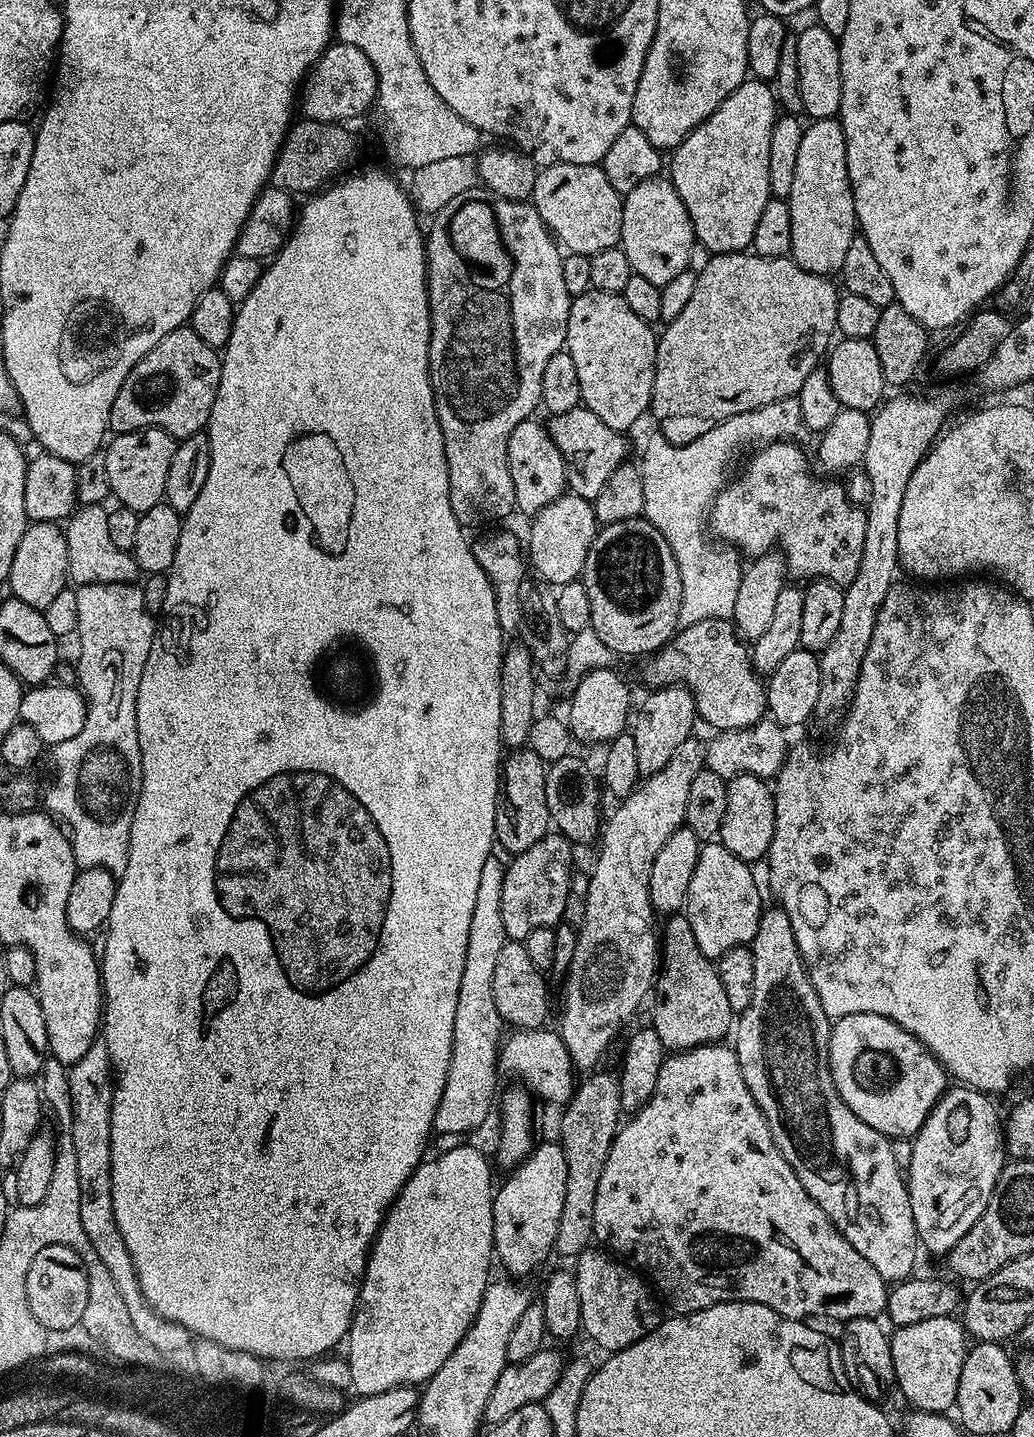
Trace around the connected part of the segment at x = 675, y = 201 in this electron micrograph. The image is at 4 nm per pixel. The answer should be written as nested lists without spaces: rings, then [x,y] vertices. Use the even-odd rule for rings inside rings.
[[[663,175],[651,176],[646,182],[638,182],[634,190],[626,193],[623,201],[618,247],[624,251],[626,258],[630,258],[633,273],[662,286],[670,282],[670,278],[678,278],[678,274],[688,271],[688,255],[694,243],[692,223],[671,179]]]

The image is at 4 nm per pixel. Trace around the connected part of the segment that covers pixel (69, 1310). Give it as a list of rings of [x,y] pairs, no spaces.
[[[46,1246],[34,1254],[30,1270],[26,1273],[26,1302],[30,1302],[30,1314],[49,1333],[68,1332],[90,1312],[88,1295],[88,1271],[82,1258],[70,1246]]]

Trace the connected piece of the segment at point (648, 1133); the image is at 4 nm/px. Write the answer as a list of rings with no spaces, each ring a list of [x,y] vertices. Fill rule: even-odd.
[[[724,1042],[699,1044],[684,1052],[671,1053],[665,1059],[662,1070],[658,1070],[654,1094],[650,1094],[648,1101],[619,1125],[610,1146],[610,1154],[606,1158],[606,1166],[602,1166],[602,1178],[598,1178],[598,1194],[594,1198],[593,1237],[597,1241],[601,1240],[600,1244],[617,1257],[631,1262],[641,1273],[649,1272],[655,1291],[660,1296],[664,1295],[665,1302],[676,1314],[697,1312],[712,1304],[725,1304],[731,1300],[745,1300],[770,1306],[778,1314],[791,1320],[805,1320],[807,1316],[814,1314],[826,1314],[826,1318],[838,1318],[845,1322],[867,1316],[879,1317],[888,1306],[889,1285],[882,1274],[878,1274],[878,1270],[874,1270],[874,1266],[870,1266],[870,1262],[866,1262],[866,1258],[862,1258],[862,1254],[858,1254],[858,1250],[854,1250],[854,1246],[846,1242],[846,1238],[832,1225],[822,1206],[818,1206],[818,1202],[814,1202],[814,1198],[806,1194],[806,1186],[798,1182],[798,1174],[794,1174],[790,1162],[786,1162],[786,1158],[782,1158],[777,1150],[764,1112],[758,1102],[754,1102],[742,1078],[735,1047],[728,1045],[727,1048],[726,1045]]]

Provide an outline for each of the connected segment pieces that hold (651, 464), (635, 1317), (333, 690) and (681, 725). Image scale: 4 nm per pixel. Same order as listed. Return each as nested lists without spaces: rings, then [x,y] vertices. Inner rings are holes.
[[[795,396],[782,398],[778,402],[770,402],[758,410],[750,410],[746,414],[734,414],[730,418],[713,423],[697,440],[689,444],[671,444],[664,436],[652,436],[644,448],[644,461],[638,464],[642,478],[645,506],[643,519],[657,528],[666,538],[670,550],[674,554],[674,562],[678,562],[678,570],[682,574],[682,606],[680,607],[680,624],[687,626],[703,620],[732,620],[737,601],[738,588],[742,573],[742,556],[737,549],[713,542],[706,531],[705,516],[711,513],[716,495],[722,491],[733,475],[732,463],[743,448],[763,446],[777,442],[792,442],[799,432],[805,431],[802,418],[802,406]]]
[[[590,1246],[576,1258],[574,1271],[582,1303],[581,1329],[598,1346],[613,1352],[641,1340],[652,1332],[662,1319],[655,1295],[633,1267],[611,1256],[603,1249]]]
[[[336,636],[332,644],[324,644],[320,652],[316,652],[316,660],[312,660],[312,668],[308,668],[308,684],[312,684],[312,696],[316,700],[324,700],[328,708],[336,708],[336,712],[344,712],[344,716],[360,716],[360,712],[368,712],[372,704],[376,704],[376,692],[369,691],[363,696],[363,680],[369,685],[376,685],[380,680],[380,668],[376,668],[376,656],[372,656],[372,648],[362,646],[360,636]]]
[[[669,684],[667,688],[649,691],[649,696],[640,704],[640,713],[635,713],[636,725],[631,725],[630,734],[638,757],[638,770],[641,777],[658,774],[666,762],[673,758],[678,746],[693,735],[692,727],[698,724],[696,703],[689,688],[678,684]]]

